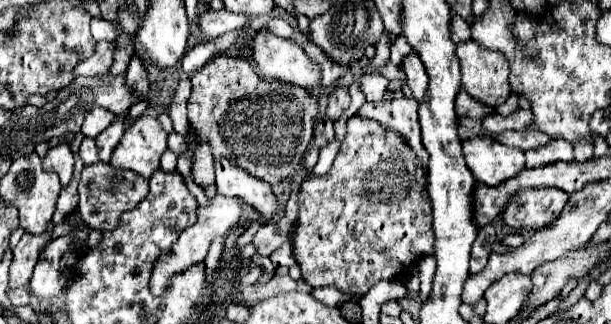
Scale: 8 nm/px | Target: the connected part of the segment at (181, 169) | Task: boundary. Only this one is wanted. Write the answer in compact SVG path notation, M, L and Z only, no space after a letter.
M187 150L179 155L176 170L182 175L187 188L191 191L191 193L193 193L193 195L195 195L195 199L197 199L197 203L199 203L197 223L195 223L193 227L185 229L185 231L179 235L177 243L173 245L171 253L161 255L161 257L159 257L159 261L155 263L153 277L151 277L151 293L153 293L153 295L161 295L161 293L165 291L165 287L167 287L167 279L169 279L173 273L185 271L185 269L189 269L191 265L195 265L195 263L203 261L203 259L205 259L205 255L207 255L207 251L209 251L211 241L213 241L215 237L225 235L225 233L227 233L227 231L229 231L235 223L239 223L239 217L241 217L241 213L243 213L243 201L239 201L237 197L223 197L223 195L207 197L207 195L205 195L205 191L203 191L201 187L197 187L197 185L195 185L191 175L192 162L193 153Z

